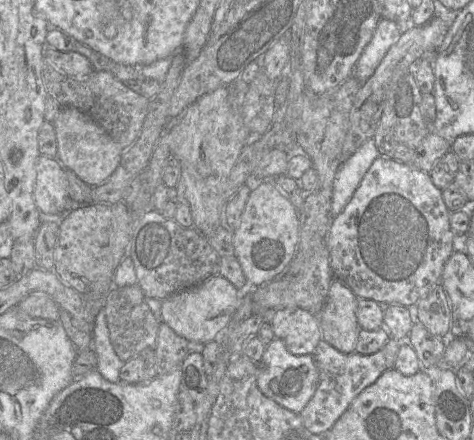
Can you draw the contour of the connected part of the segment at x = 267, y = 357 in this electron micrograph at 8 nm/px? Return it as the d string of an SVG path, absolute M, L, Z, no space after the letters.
M275 337L266 345L263 356L258 362L258 375L256 380L256 385L266 397L273 399L286 409L300 414L315 393L318 383L319 371L312 354L294 355L287 350L281 339Z

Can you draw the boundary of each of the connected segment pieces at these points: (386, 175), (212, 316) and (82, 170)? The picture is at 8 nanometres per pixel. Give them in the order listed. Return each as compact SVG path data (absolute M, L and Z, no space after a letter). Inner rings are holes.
M380 155L343 211L330 222L326 245L334 279L347 285L358 298L418 305L435 285L441 283L444 265L458 247L457 236L450 226L450 213L442 190L434 185L429 173Z
M216 274L163 299L161 317L178 335L189 342L205 344L213 340L218 332L228 324L238 306L240 297L240 290L224 276Z
M61 107L52 123L56 133L57 159L65 169L73 171L91 187L104 183L113 174L124 150L90 115L74 107Z

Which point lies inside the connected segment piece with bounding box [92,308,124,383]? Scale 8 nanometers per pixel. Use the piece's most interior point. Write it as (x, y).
(109, 364)

